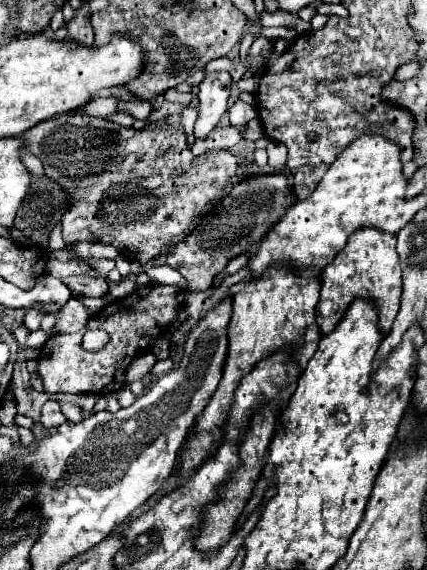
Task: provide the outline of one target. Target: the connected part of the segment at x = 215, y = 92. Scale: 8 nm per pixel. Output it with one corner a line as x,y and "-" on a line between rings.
215,72
211,76
205,76
197,94
199,116
195,122
195,138
205,140
215,130
221,116
227,112
229,90
231,90
229,72

